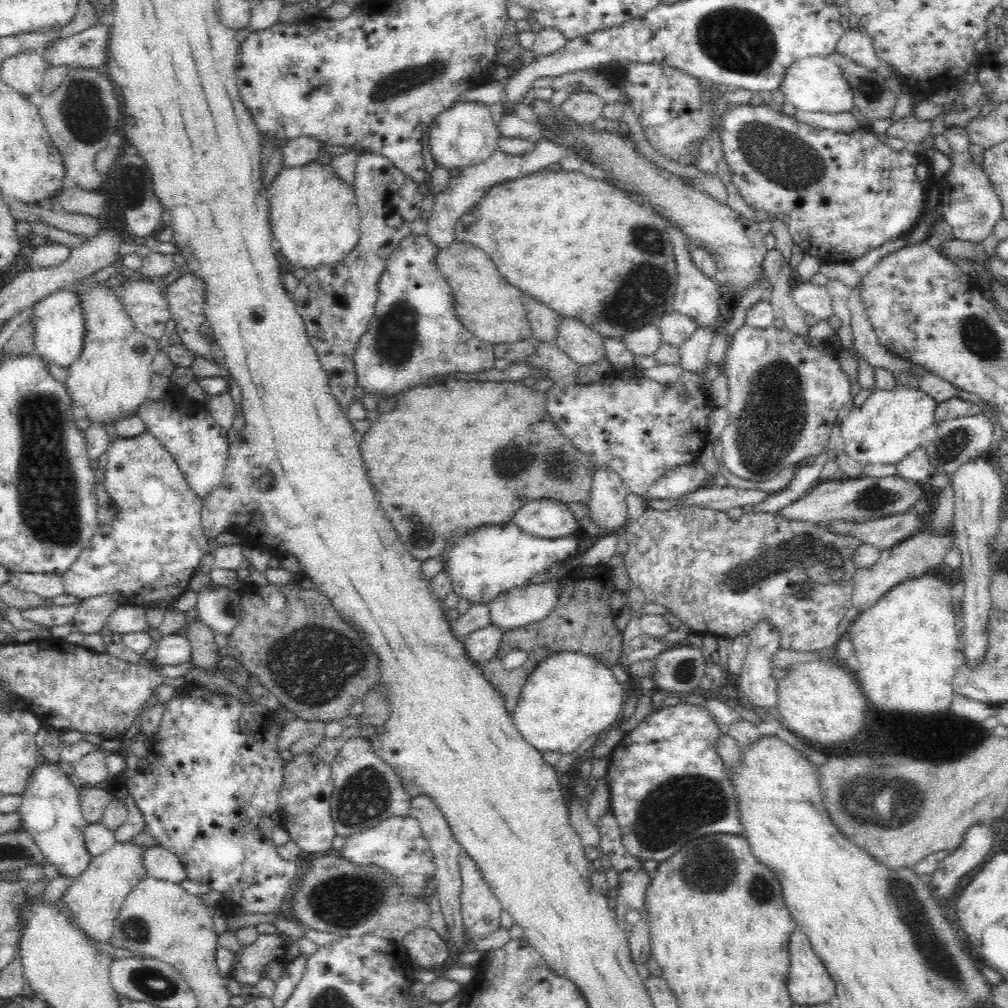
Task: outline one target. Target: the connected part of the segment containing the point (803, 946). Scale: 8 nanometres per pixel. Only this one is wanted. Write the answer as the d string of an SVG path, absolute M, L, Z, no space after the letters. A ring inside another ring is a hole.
M799 928L790 938L789 961L788 992L793 1004L828 1003L836 995L835 982Z

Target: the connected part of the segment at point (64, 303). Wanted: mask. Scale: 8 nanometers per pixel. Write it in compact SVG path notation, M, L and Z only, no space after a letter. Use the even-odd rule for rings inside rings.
M66 288L41 298L34 305L30 321L34 329L34 344L42 360L68 368L80 356L86 322L77 293Z

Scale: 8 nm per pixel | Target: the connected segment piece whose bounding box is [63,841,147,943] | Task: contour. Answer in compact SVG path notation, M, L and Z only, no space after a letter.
M116 841L110 850L92 857L88 868L64 891L63 901L68 904L78 920L78 926L88 937L103 943L108 943L113 938L115 920L123 900L147 876L141 855L145 848L146 846L134 845L130 841Z

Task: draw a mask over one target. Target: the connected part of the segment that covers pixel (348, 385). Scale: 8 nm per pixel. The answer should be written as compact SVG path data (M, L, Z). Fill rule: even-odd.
M364 152L357 156L355 182L352 185L355 191L355 198L358 204L361 230L358 245L346 256L346 258L333 267L320 265L314 269L309 269L303 279L299 280L291 299L296 304L298 315L304 321L309 343L317 352L322 368L326 371L329 387L332 396L338 401L341 409L346 411L348 405L356 400L354 390L357 383L352 355L359 343L360 337L366 332L368 323L375 312L378 296L378 281L385 266L394 250L398 248L406 236L412 234L411 224L414 220L421 218L420 208L422 208L423 196L418 192L419 184L413 182L404 172L394 166L391 159L386 156Z

